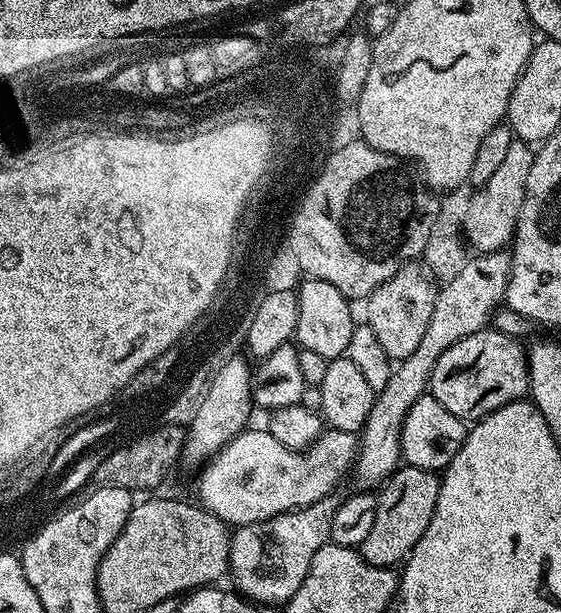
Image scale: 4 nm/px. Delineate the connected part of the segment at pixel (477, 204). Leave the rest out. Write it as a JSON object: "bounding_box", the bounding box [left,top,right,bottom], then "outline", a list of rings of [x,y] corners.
{"bounding_box":[463,141,535,253],"outline":[[[515,141],[507,149],[507,158],[499,170],[483,186],[474,190],[470,209],[463,215],[463,235],[477,253],[503,251],[512,244],[517,234],[519,213],[523,209],[523,197],[527,193],[527,177],[531,174],[531,165],[535,151],[530,144]]]}

